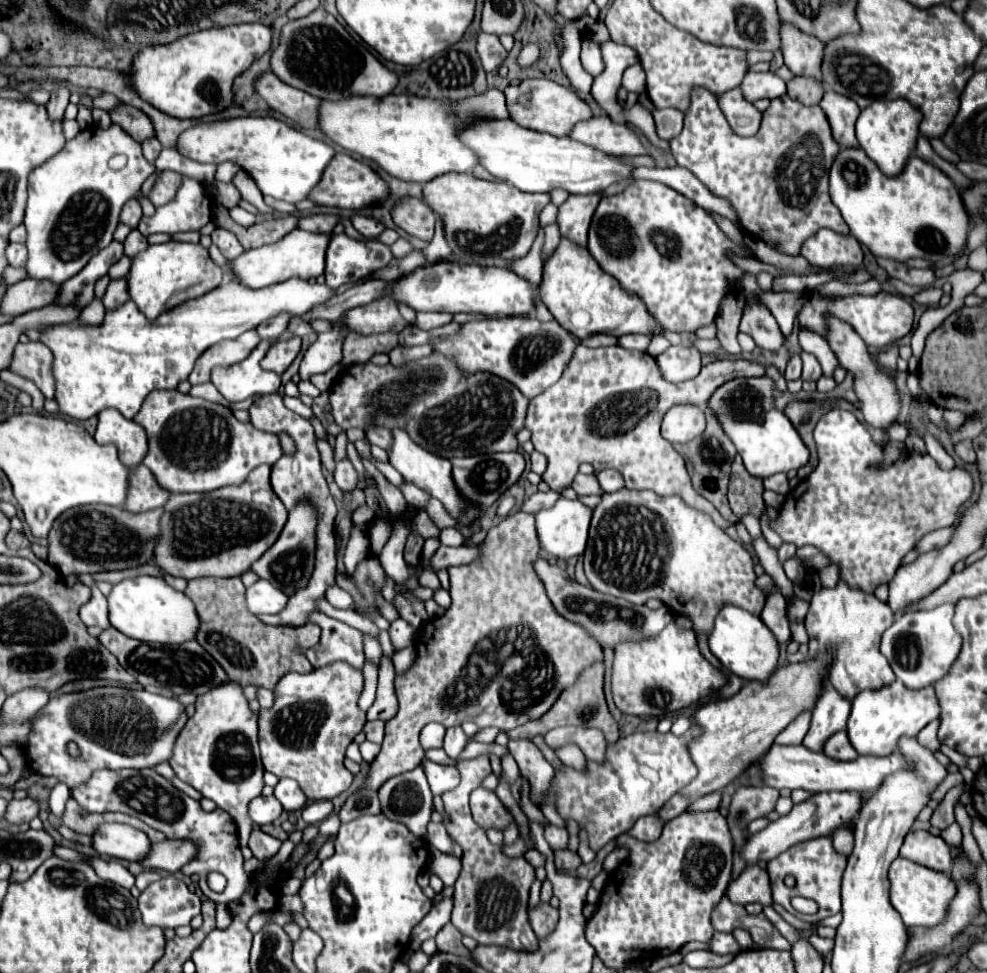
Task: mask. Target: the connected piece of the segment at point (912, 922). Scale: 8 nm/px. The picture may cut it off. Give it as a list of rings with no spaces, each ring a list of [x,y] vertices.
[[[897,857],[889,867],[889,881],[891,881],[891,905],[899,911],[905,927],[933,927],[945,921],[945,913],[949,909],[949,901],[957,895],[957,883],[949,873],[933,871],[921,867],[913,861]]]

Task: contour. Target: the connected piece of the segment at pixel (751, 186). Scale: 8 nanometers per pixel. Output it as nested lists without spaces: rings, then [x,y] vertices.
[[[695,89],[691,95],[691,107],[685,113],[685,127],[675,139],[671,139],[671,151],[677,165],[689,169],[715,197],[729,201],[729,205],[737,211],[739,227],[745,235],[761,239],[779,253],[799,255],[801,241],[809,239],[823,227],[849,235],[847,223],[829,197],[829,169],[833,157],[839,153],[839,145],[831,135],[831,127],[823,109],[817,105],[805,107],[793,101],[789,95],[777,97],[763,113],[763,123],[757,135],[741,137],[723,117],[717,97],[707,89]]]

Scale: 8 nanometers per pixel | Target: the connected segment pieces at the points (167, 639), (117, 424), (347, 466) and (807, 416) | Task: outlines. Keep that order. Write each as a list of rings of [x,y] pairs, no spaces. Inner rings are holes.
[[[139,575],[133,579],[125,579],[113,587],[113,591],[109,593],[107,599],[109,599],[111,625],[133,639],[143,641],[143,643],[151,643],[151,645],[181,645],[185,641],[195,639],[195,635],[197,635],[199,621],[197,621],[197,611],[193,609],[193,601],[189,601],[189,597],[185,593],[169,587],[163,577]]]
[[[105,409],[99,413],[95,441],[101,445],[113,443],[119,449],[119,457],[127,467],[137,467],[147,453],[145,429],[135,421],[121,417],[117,409]]]
[[[348,458],[336,464],[334,479],[343,492],[356,489],[358,474]]]
[[[805,399],[805,401],[793,401],[785,407],[785,415],[793,423],[793,427],[799,431],[801,439],[805,441],[805,445],[810,451],[809,462],[797,472],[800,480],[807,478],[817,465],[818,453],[813,439],[815,423],[821,419],[821,415],[825,415],[829,409],[833,409],[837,405],[843,405],[843,401],[841,399],[835,399],[835,401],[831,399],[831,401],[821,403],[821,399]]]

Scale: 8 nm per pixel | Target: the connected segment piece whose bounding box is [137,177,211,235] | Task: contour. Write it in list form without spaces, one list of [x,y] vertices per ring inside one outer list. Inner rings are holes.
[[[183,177],[183,185],[169,201],[169,205],[157,207],[153,217],[143,217],[139,221],[139,231],[143,235],[151,233],[179,233],[179,231],[199,231],[211,221],[211,197],[203,191],[201,183]]]

